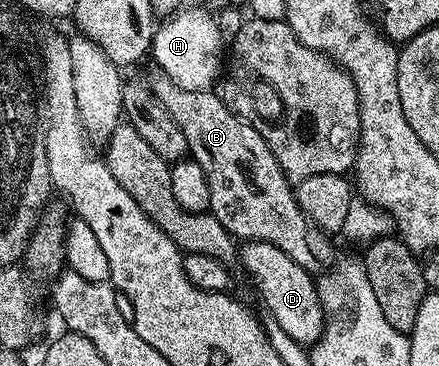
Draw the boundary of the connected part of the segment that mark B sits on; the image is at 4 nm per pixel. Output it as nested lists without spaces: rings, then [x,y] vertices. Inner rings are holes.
[[[154,69],[151,75],[148,75],[148,82],[152,93],[157,97],[159,105],[164,109],[168,109],[168,113],[172,117],[172,121],[176,121],[176,125],[184,133],[184,141],[186,142],[186,150],[189,158],[197,161],[200,169],[204,169],[204,177],[208,177],[208,197],[210,198],[209,214],[216,217],[216,221],[220,221],[220,225],[224,225],[224,229],[228,229],[228,233],[234,236],[238,241],[268,241],[268,245],[276,245],[280,249],[284,249],[284,253],[288,253],[288,257],[292,257],[292,261],[296,261],[296,265],[300,265],[304,270],[311,273],[321,273],[335,262],[334,255],[334,239],[323,231],[314,222],[311,222],[309,216],[302,211],[295,195],[295,188],[292,186],[291,180],[280,169],[280,165],[276,161],[276,157],[272,153],[272,149],[268,149],[268,145],[264,141],[264,137],[260,137],[260,133],[256,133],[256,129],[252,129],[252,125],[248,125],[240,118],[234,115],[232,109],[228,109],[228,105],[224,102],[221,94],[215,93],[213,90],[197,91],[196,89],[184,89],[176,84],[165,74],[165,72]]]

